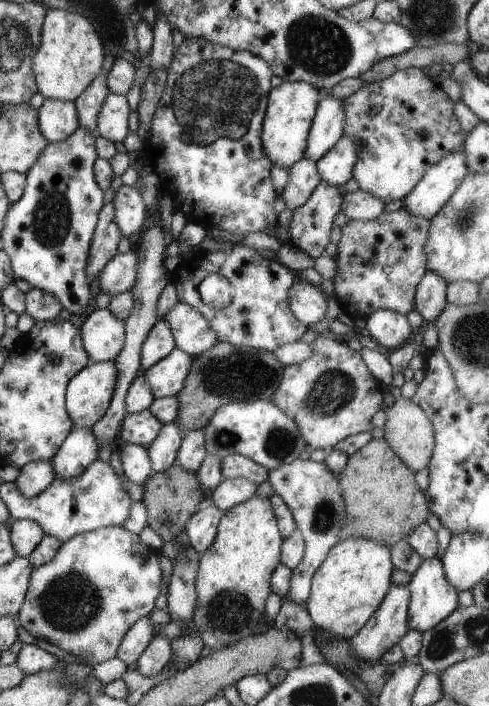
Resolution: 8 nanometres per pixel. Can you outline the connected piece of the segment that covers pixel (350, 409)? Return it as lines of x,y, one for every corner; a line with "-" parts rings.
330,333
318,337
312,344
315,352
310,359
296,365
287,365
283,369
283,382
272,398
273,404
296,422
309,450
332,448
351,435
372,430
374,426
371,419
381,410
385,393
370,373
360,352
351,350
344,342
338,342

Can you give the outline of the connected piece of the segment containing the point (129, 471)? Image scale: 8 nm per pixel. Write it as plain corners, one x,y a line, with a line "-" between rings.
126,443
120,450
125,476
136,485
144,485
152,476
150,448

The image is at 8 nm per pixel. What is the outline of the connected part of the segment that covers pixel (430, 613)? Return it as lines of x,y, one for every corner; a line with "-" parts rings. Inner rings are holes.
436,554
433,558
424,559
422,565
411,576
411,582
407,584
411,600
409,601
409,629
420,633
428,631
445,620
456,608
458,608
459,591
446,579
444,566

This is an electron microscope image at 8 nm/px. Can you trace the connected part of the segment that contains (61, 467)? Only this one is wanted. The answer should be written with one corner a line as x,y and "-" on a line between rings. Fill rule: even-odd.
74,428
51,462
56,475
77,478
98,458
99,443
91,428

